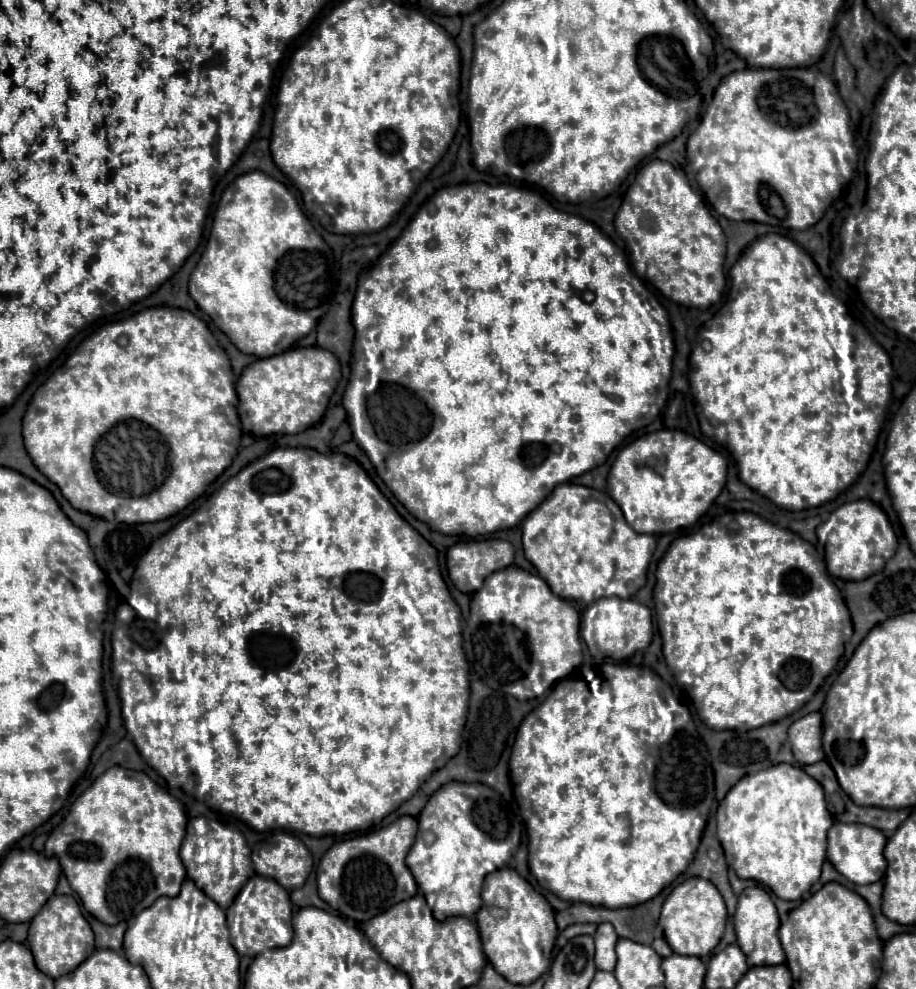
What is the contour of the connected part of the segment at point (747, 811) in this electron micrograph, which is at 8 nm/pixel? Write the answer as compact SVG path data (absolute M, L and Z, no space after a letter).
M775 764L771 768L765 768L765 770L759 770L755 774L747 774L743 776L729 792L727 796L723 798L723 802L719 804L719 810L717 810L717 836L721 840L721 846L725 850L725 858L727 858L727 864L735 870L735 874L743 880L755 880L763 886L767 886L777 898L781 900L799 900L805 892L809 892L809 888L819 880L821 876L821 866L825 862L825 846L827 846L827 830L831 828L833 824L833 818L827 810L827 804L825 804L825 796L823 796L823 788L817 780L813 780L805 770L793 766L793 764Z

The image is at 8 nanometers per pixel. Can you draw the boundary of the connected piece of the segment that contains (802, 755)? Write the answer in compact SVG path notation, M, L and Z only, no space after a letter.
M811 712L789 726L789 744L793 748L793 756L799 764L815 764L825 758L823 746L823 716L821 712Z

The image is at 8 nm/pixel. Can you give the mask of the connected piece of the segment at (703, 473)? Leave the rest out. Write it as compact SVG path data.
M657 430L633 440L617 454L617 460L613 462L609 472L607 492L619 504L627 524L635 532L669 534L667 530L675 532L679 528L691 528L721 494L725 480L727 460L717 450L679 430Z

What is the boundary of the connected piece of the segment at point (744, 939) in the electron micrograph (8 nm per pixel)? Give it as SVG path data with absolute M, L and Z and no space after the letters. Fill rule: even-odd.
M761 886L743 890L743 894L739 896L737 912L735 912L735 934L737 934L737 944L743 948L743 954L747 956L749 966L785 962L785 952L781 948L777 930L779 930L779 914L777 914L777 908L775 908L771 896Z

